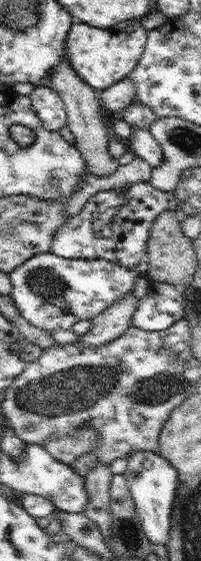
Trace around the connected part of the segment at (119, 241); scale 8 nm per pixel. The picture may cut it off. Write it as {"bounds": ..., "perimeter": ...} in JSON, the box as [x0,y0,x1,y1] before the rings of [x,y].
{"bounds":[50,181,176,270],"perimeter":[[[149,181],[133,183],[125,195],[99,191],[88,199],[84,209],[56,235],[50,252],[71,259],[104,260],[133,270],[145,255],[150,228],[163,211],[176,211],[174,191],[163,193]]]}

